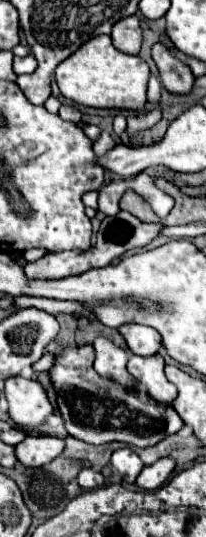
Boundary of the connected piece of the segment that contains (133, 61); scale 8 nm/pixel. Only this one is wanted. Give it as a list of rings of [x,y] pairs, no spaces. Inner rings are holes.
[[[97,35],[83,43],[73,55],[61,61],[55,69],[55,79],[59,91],[85,107],[99,109],[133,109],[139,111],[147,101],[147,81],[149,81],[149,65],[139,55],[119,53],[111,45],[109,35]],[[115,51],[115,53],[113,53]],[[115,57],[115,59],[111,59]],[[115,61],[115,63],[113,63]]]

